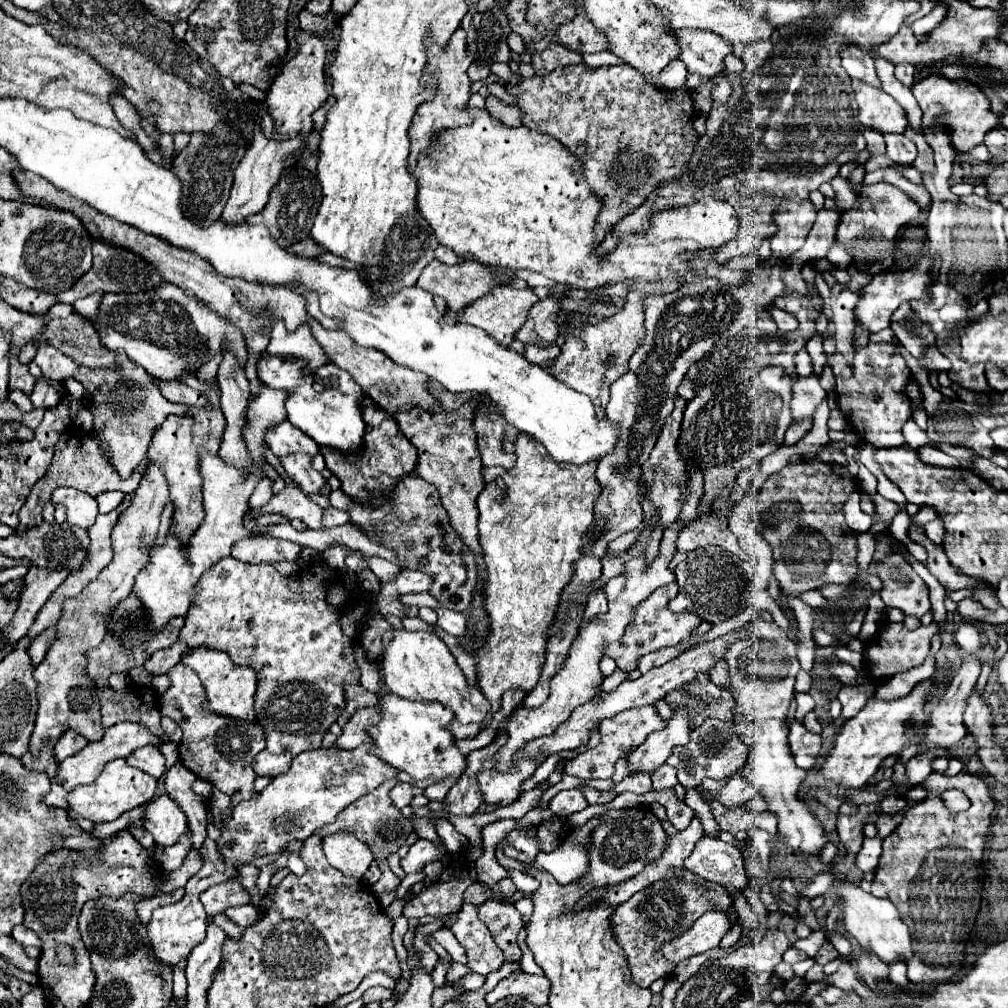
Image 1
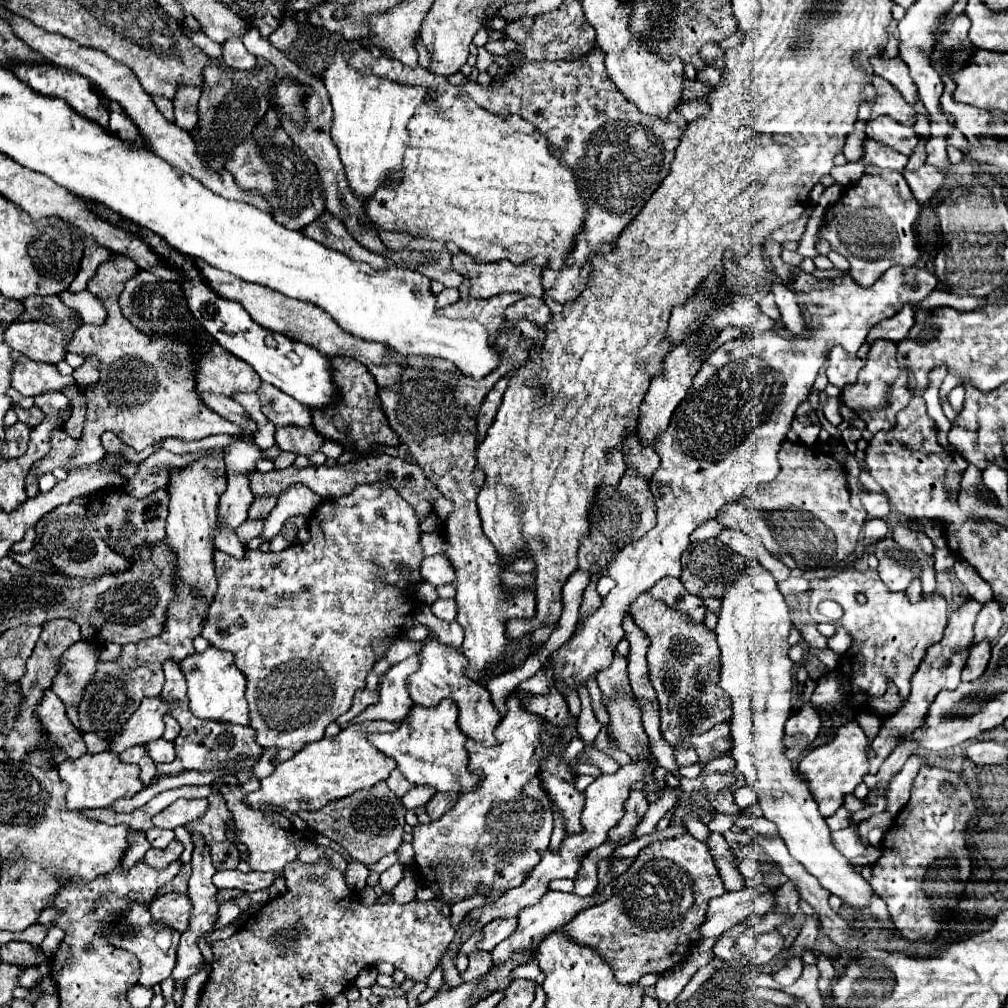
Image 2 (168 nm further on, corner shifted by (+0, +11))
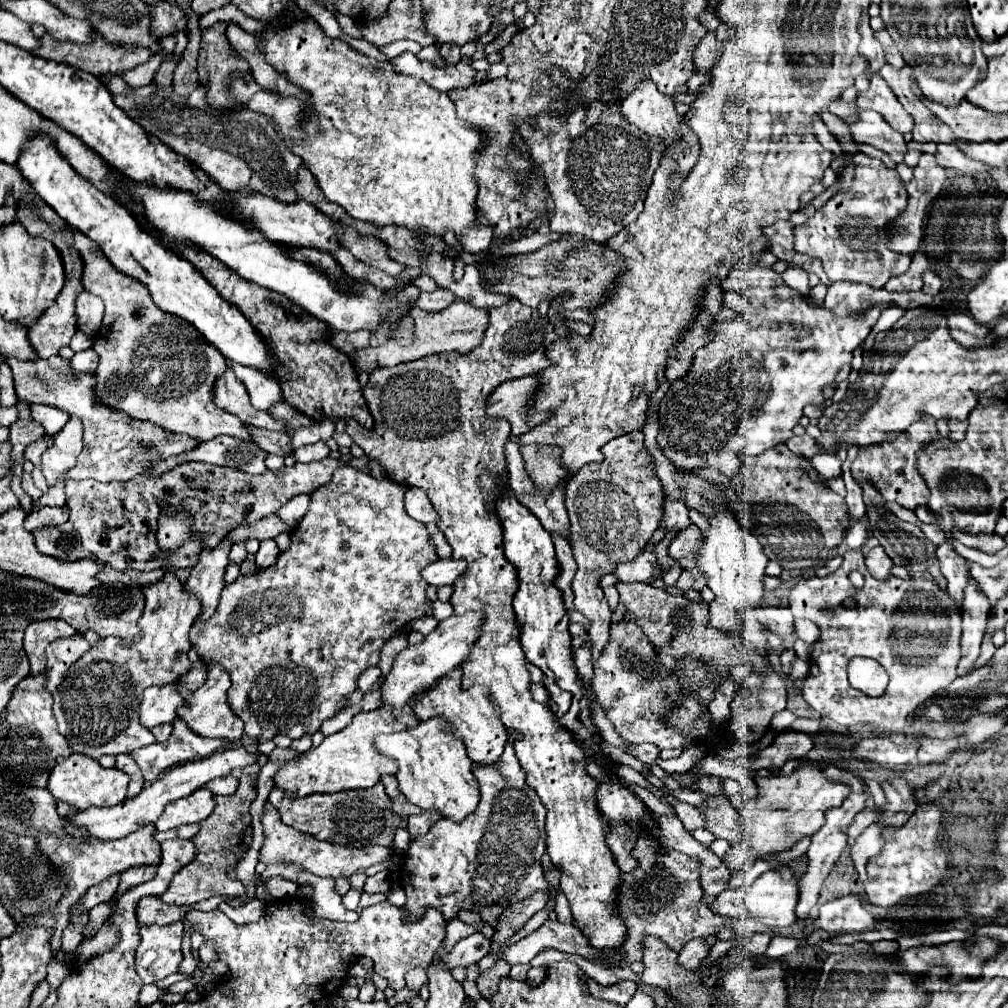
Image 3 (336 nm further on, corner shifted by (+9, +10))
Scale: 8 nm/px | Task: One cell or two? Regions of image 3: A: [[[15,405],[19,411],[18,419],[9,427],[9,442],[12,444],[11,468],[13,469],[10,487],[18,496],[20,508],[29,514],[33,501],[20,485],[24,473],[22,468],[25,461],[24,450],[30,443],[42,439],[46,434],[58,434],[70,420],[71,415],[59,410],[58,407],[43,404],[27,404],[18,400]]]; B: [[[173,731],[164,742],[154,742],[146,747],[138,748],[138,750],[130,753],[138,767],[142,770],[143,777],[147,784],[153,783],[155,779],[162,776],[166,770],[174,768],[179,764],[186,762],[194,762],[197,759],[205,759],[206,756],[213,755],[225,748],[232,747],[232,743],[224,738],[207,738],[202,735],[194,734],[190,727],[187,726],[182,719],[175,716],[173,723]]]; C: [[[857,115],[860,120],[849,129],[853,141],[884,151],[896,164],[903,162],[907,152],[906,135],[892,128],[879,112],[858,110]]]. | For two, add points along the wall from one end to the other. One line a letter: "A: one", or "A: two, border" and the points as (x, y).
A: two, border (29, 404), (31, 416), (47, 433)
B: one
C: one

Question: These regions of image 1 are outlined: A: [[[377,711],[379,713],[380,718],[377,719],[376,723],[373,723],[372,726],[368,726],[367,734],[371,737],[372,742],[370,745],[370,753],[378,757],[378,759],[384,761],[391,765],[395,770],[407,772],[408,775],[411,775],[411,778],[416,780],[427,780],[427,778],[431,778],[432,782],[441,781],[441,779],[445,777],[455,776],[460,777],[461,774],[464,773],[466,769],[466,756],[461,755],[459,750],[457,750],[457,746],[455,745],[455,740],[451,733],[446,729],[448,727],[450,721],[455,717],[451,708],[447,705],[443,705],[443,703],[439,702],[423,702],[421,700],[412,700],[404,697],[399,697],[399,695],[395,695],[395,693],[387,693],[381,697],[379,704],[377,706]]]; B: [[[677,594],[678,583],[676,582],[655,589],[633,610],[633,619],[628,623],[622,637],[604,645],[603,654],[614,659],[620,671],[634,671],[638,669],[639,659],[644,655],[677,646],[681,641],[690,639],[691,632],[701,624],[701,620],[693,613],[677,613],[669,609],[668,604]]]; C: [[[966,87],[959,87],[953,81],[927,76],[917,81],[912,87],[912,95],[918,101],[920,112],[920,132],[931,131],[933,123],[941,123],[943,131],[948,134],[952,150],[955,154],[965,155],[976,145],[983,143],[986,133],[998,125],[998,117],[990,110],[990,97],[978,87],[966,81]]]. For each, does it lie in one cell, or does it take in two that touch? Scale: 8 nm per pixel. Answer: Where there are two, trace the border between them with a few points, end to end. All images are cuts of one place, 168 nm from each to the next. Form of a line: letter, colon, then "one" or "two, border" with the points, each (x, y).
A: one
B: one
C: one

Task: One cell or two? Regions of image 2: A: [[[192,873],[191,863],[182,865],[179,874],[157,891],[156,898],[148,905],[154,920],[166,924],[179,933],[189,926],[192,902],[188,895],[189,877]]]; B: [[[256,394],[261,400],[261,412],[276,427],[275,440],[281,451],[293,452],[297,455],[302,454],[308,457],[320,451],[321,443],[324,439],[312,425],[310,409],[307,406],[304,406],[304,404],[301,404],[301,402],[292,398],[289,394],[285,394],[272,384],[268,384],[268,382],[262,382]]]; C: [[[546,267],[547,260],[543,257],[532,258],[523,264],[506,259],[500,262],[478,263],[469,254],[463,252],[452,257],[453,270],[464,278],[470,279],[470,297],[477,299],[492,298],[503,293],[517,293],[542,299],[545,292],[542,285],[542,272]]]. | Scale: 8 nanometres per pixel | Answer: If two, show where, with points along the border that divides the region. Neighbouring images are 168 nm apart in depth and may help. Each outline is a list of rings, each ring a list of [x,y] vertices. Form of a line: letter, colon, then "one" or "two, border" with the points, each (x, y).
A: two, border (187, 895), (170, 891), (156, 897)
B: two, border (312, 425), (290, 424), (281, 425), (276, 428)
C: one

